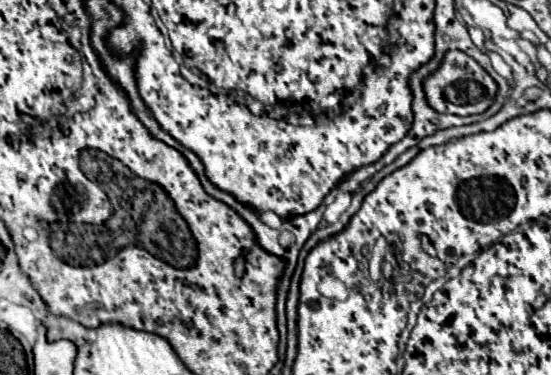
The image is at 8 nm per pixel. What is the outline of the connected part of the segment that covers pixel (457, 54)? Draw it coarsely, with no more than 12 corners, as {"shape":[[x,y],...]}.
{"shape":[[446,52],[424,82],[436,112],[470,116],[498,84],[474,58]]}

